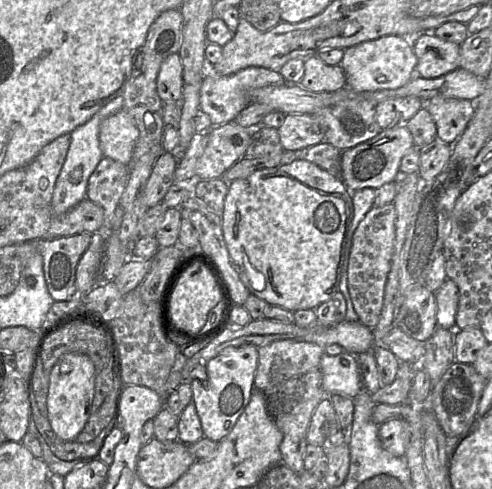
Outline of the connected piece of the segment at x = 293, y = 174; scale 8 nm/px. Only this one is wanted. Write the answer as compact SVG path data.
M301 159L263 168L229 182L221 214L223 238L242 283L270 305L291 312L315 309L339 290L341 249L352 221L351 191L318 165Z

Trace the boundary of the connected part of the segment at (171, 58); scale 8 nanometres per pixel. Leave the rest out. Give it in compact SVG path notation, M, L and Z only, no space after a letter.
M178 53L169 55L161 63L156 89L163 103L180 102L183 87L183 65Z

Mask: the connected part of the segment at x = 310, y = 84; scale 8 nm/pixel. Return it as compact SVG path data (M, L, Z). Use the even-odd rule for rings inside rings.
M311 55L304 59L304 75L299 85L313 92L333 92L346 86L346 78L340 64L330 66Z

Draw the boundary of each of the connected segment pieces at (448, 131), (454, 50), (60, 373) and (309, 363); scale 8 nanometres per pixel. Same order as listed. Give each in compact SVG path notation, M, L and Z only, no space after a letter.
M433 98L425 103L435 126L436 138L453 145L474 114L474 101L457 98Z
M423 32L412 38L417 58L415 75L425 79L437 78L459 68L459 45Z
M67 353L50 372L47 409L50 425L58 438L74 441L83 430L90 414L94 396L95 369L85 354Z
M276 340L258 347L258 364L255 372L254 386L260 390L266 401L269 416L277 428L282 432L280 444L282 463L294 472L304 471L304 453L308 445L307 430L312 414L318 404L327 395L322 387L322 372L320 360L324 354L324 347L303 340Z

